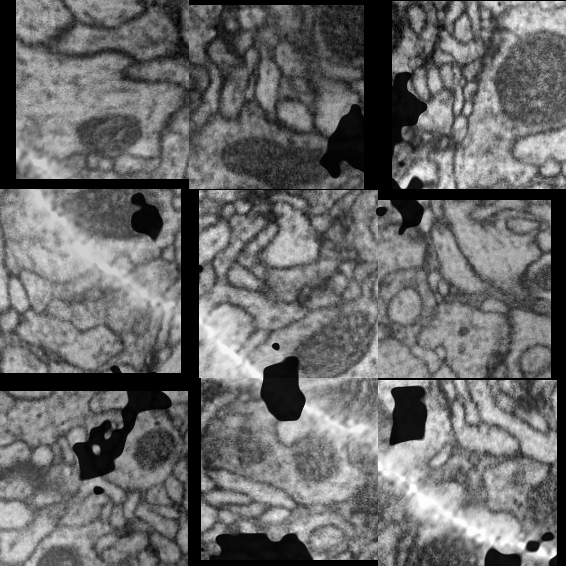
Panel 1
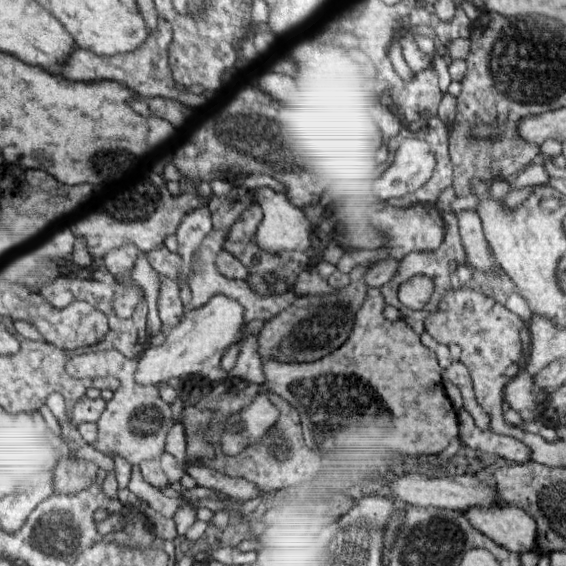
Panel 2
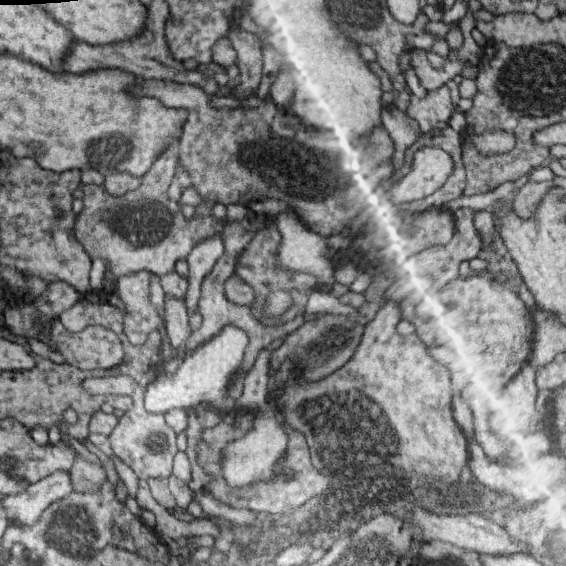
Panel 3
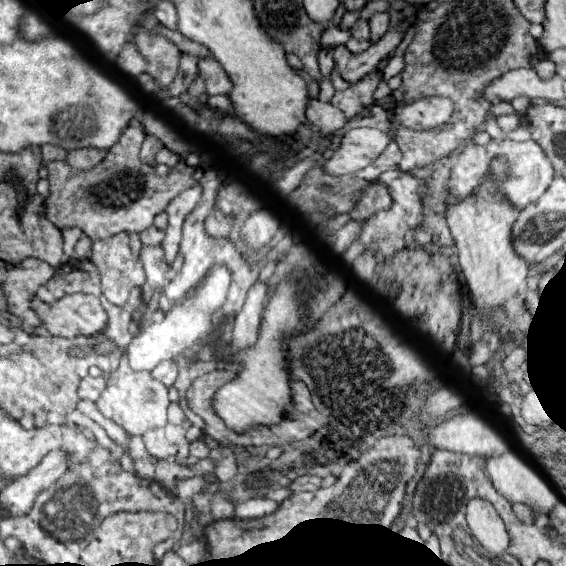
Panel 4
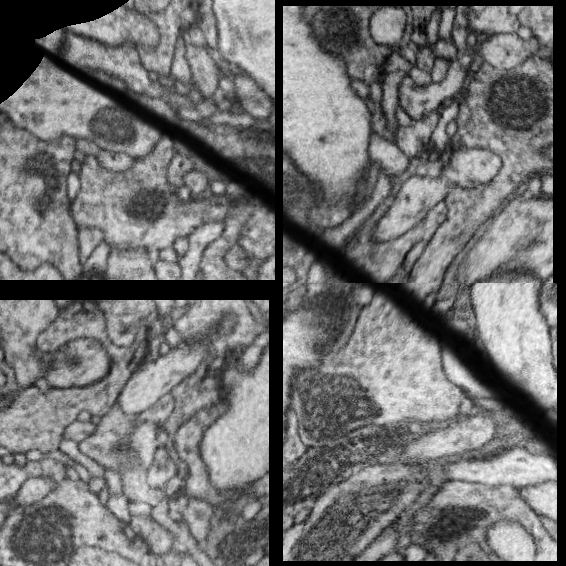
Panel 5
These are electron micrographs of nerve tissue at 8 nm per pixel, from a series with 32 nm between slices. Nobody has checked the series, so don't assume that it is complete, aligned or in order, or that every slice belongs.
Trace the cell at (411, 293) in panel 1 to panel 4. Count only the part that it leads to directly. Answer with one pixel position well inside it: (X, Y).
(365, 268)

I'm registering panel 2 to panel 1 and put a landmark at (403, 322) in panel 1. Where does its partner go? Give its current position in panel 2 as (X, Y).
(415, 308)

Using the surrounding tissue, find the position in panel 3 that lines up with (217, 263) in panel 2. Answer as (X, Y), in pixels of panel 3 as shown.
(228, 288)

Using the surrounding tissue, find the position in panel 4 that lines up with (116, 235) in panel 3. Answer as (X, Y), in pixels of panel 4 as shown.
(88, 206)

